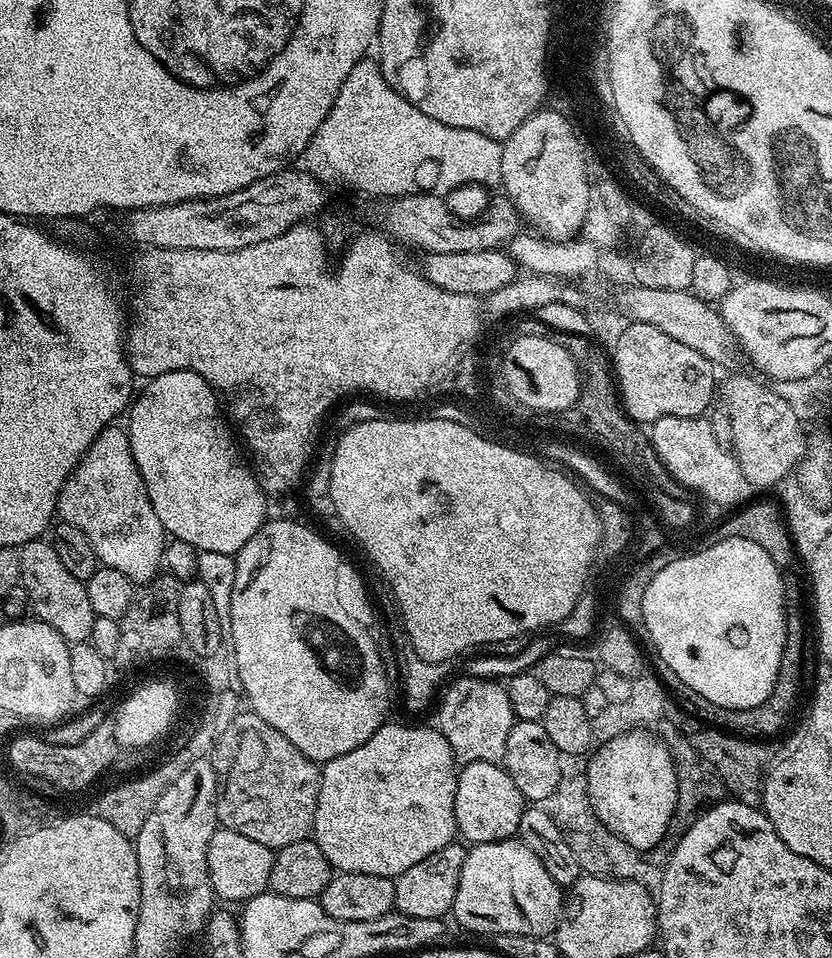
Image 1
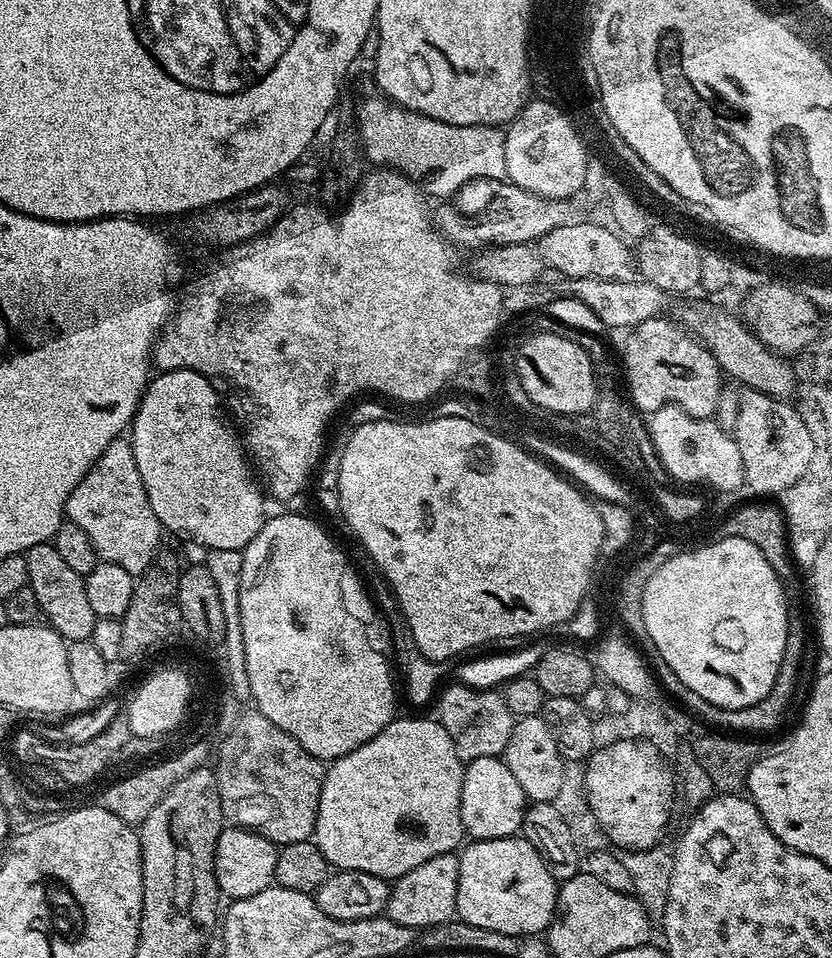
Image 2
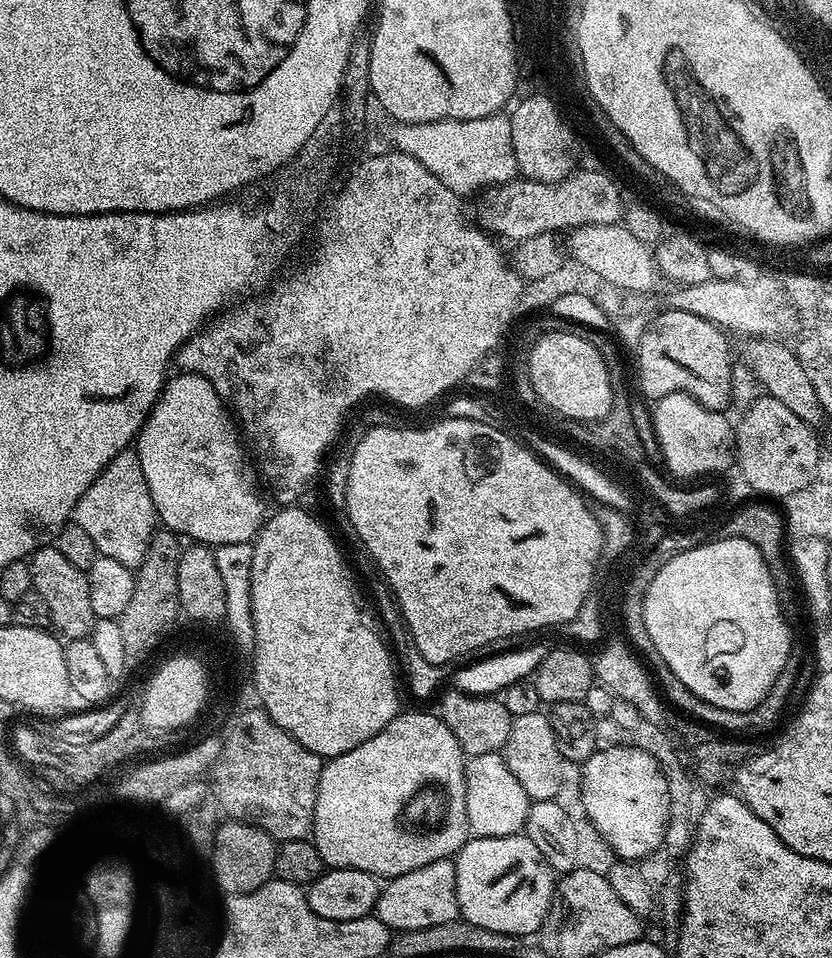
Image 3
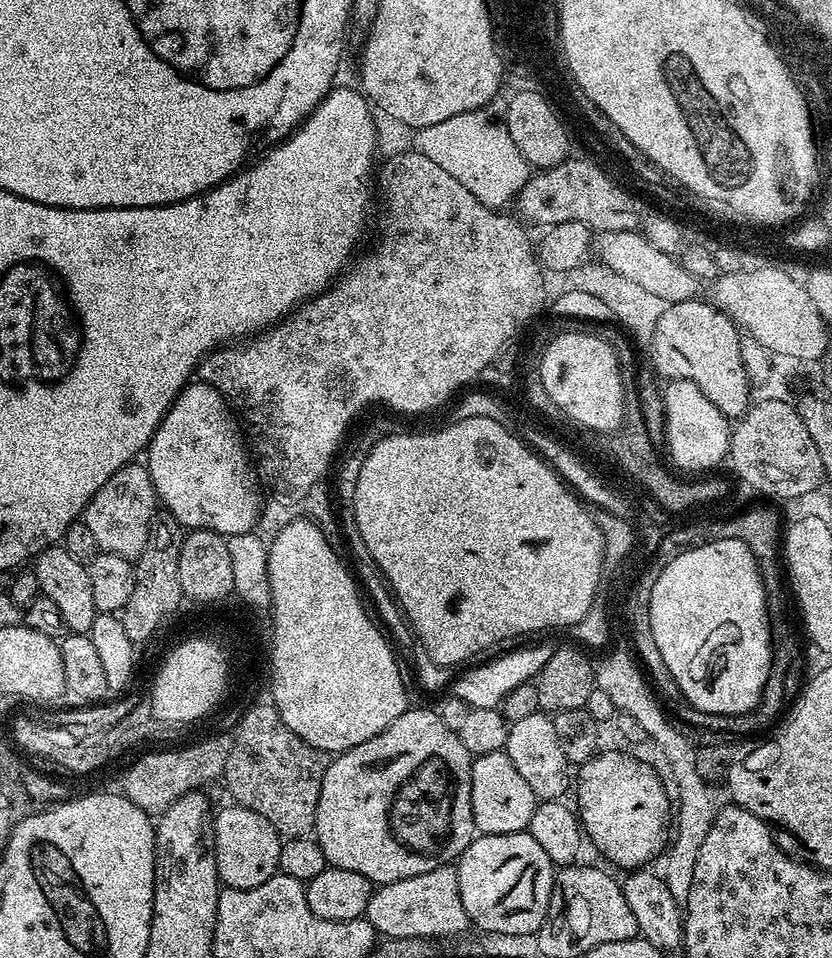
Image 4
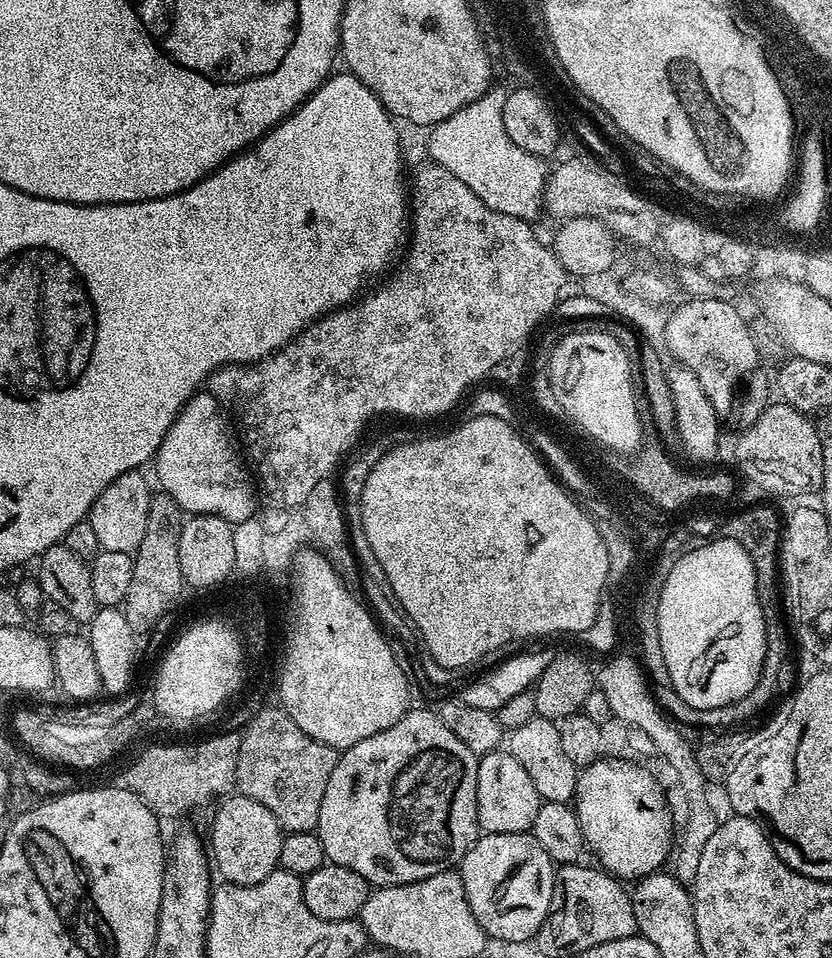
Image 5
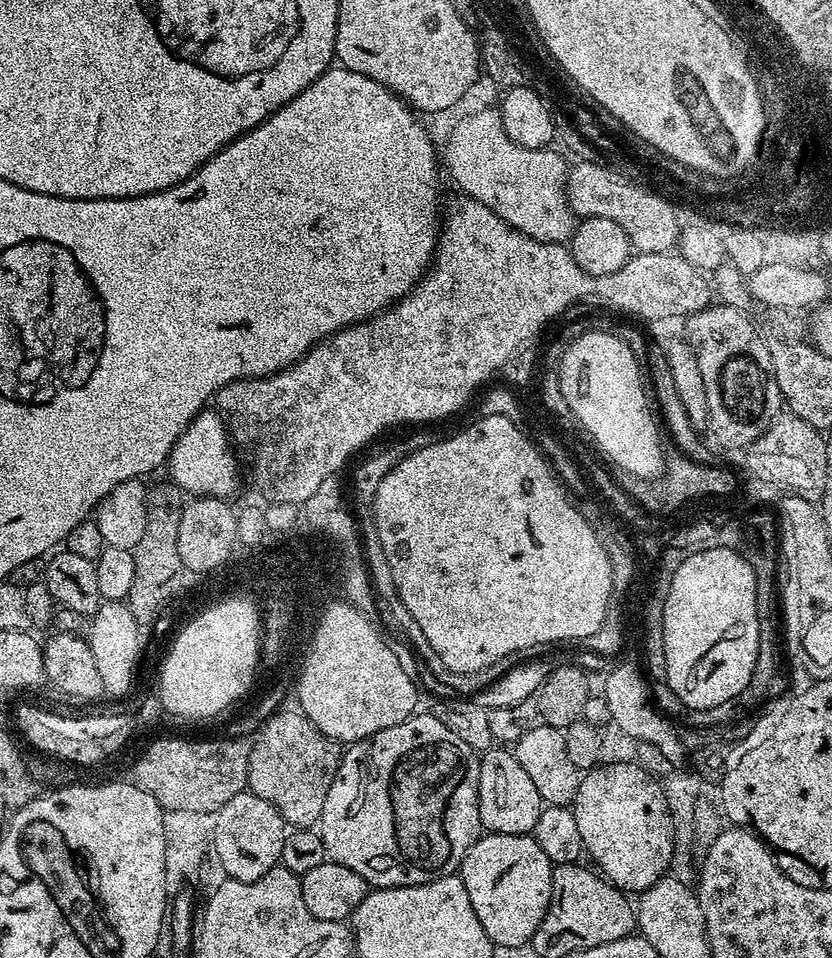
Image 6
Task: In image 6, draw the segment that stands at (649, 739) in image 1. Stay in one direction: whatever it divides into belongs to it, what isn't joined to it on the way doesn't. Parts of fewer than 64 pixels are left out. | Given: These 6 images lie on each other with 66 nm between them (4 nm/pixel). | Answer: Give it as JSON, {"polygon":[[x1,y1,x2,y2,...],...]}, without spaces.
{"polygon":[[639,763,600,764,581,775,576,797,570,805,574,818,578,821,578,831,582,834,584,851,589,857,592,855,591,863,599,869,605,880,609,880,625,894,641,894,653,887,666,876,669,871,667,868,672,864,672,855,677,855,678,852,669,797,660,787,661,781]]}

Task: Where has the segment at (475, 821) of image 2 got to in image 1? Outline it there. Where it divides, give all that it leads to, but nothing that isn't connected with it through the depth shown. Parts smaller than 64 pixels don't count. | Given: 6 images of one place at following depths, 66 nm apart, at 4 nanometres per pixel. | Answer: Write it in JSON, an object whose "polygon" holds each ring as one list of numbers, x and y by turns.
{"polygon":[[470,762,459,769,454,790,454,818,457,833,469,845,511,840,518,833,518,822,526,807,523,794,514,786,514,778,500,764]]}

